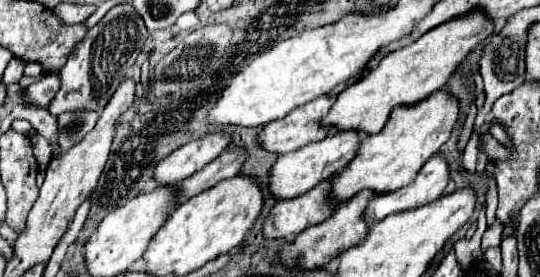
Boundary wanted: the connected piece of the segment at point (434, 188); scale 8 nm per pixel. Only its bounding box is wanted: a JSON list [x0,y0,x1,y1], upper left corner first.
[366,153,450,221]

